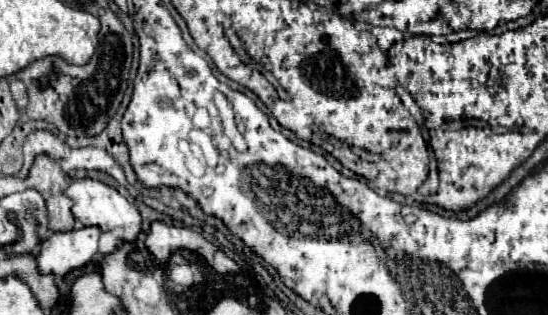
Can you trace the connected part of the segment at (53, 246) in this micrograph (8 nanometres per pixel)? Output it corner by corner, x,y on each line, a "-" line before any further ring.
77,227
67,233
53,233
43,241
37,255
39,271
65,275
73,269
87,265
97,253
99,235
99,227

